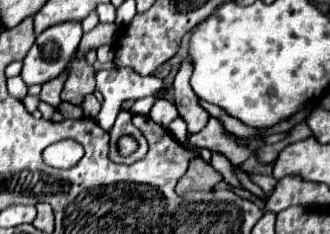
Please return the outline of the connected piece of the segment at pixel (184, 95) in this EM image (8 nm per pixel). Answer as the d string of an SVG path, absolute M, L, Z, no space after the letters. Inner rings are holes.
M183 60L181 66L179 66L179 72L175 76L175 84L173 84L173 96L175 96L175 102L177 102L177 110L179 110L179 116L187 122L189 126L189 134L195 134L199 130L203 130L209 122L209 114L205 108L201 108L199 100L197 100L197 94L193 92L191 84L189 84L189 78L193 74L193 62Z

